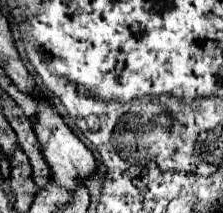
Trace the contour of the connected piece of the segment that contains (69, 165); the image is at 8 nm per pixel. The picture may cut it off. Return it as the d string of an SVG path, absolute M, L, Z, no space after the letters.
M36 101L36 103L38 103L38 121L32 123L32 127L42 145L42 153L46 157L50 169L54 171L54 181L58 181L58 185L62 189L66 189L68 193L74 193L74 189L80 183L86 183L88 179L92 179L96 175L96 169L98 169L96 159L94 159L92 151L70 131L70 127L64 123L64 119L48 103L42 103L42 101Z

